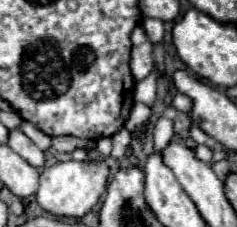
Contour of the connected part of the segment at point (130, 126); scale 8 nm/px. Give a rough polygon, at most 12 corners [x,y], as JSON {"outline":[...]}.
{"outline":[[134,103],[126,129],[136,131],[150,119],[152,111],[144,103]]}

